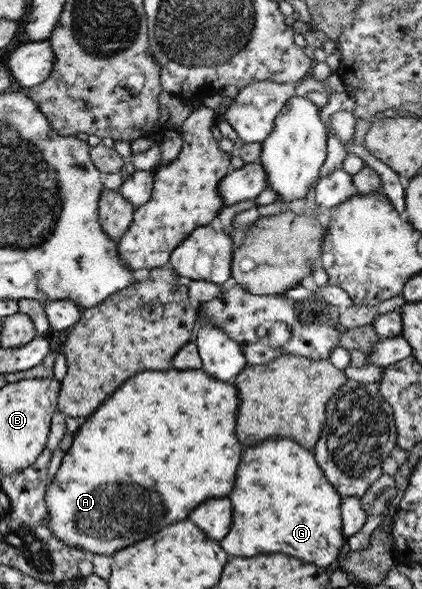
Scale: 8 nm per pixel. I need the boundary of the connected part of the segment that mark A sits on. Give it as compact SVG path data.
M168 369L168 371L150 371L150 373L136 373L128 381L124 381L94 413L80 421L80 425L75 434L73 434L71 445L64 452L59 467L53 476L53 479L46 485L44 491L44 504L48 508L48 530L52 536L62 540L69 548L83 548L86 554L102 554L110 557L114 551L122 549L124 545L130 545L134 541L146 539L156 529L162 529L174 521L186 519L188 513L200 505L206 499L212 497L226 497L232 491L234 485L234 471L240 461L240 443L234 435L234 419L236 419L236 409L238 409L238 396L234 385L228 385L225 381L216 381L201 369L178 370Z

